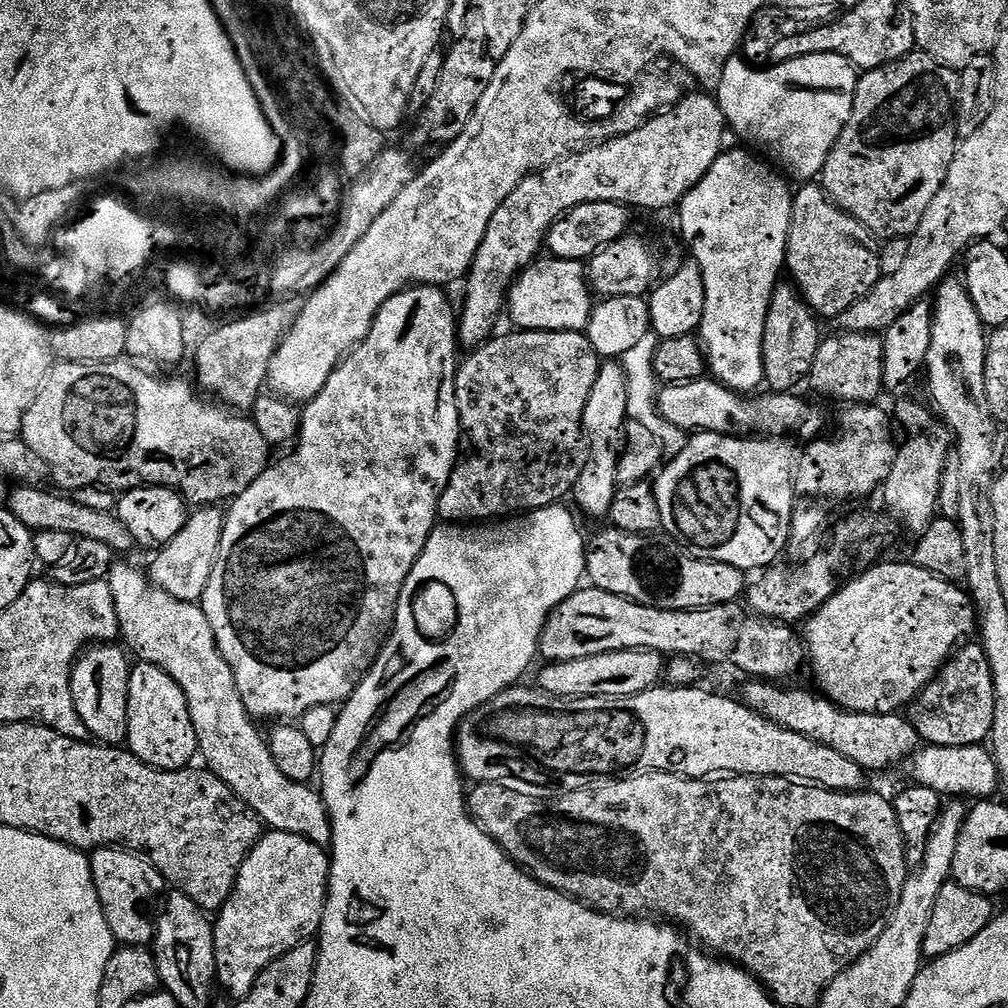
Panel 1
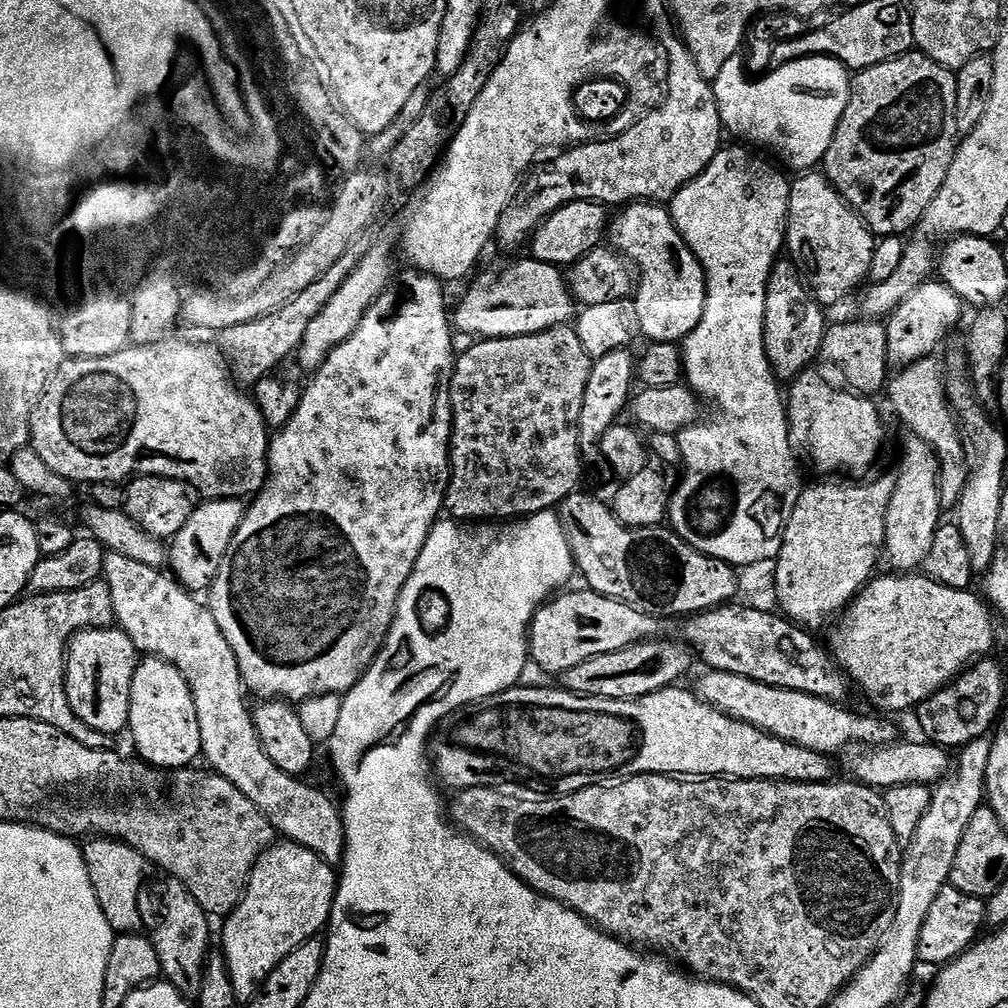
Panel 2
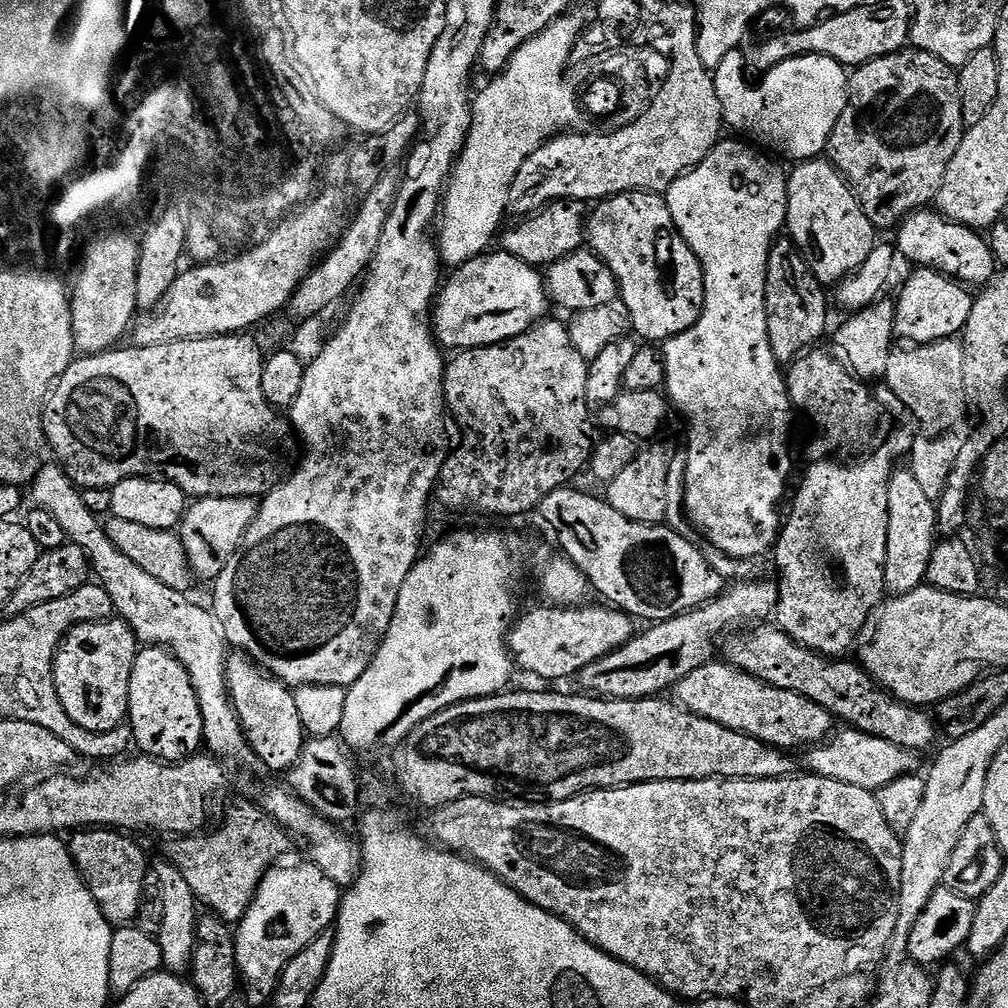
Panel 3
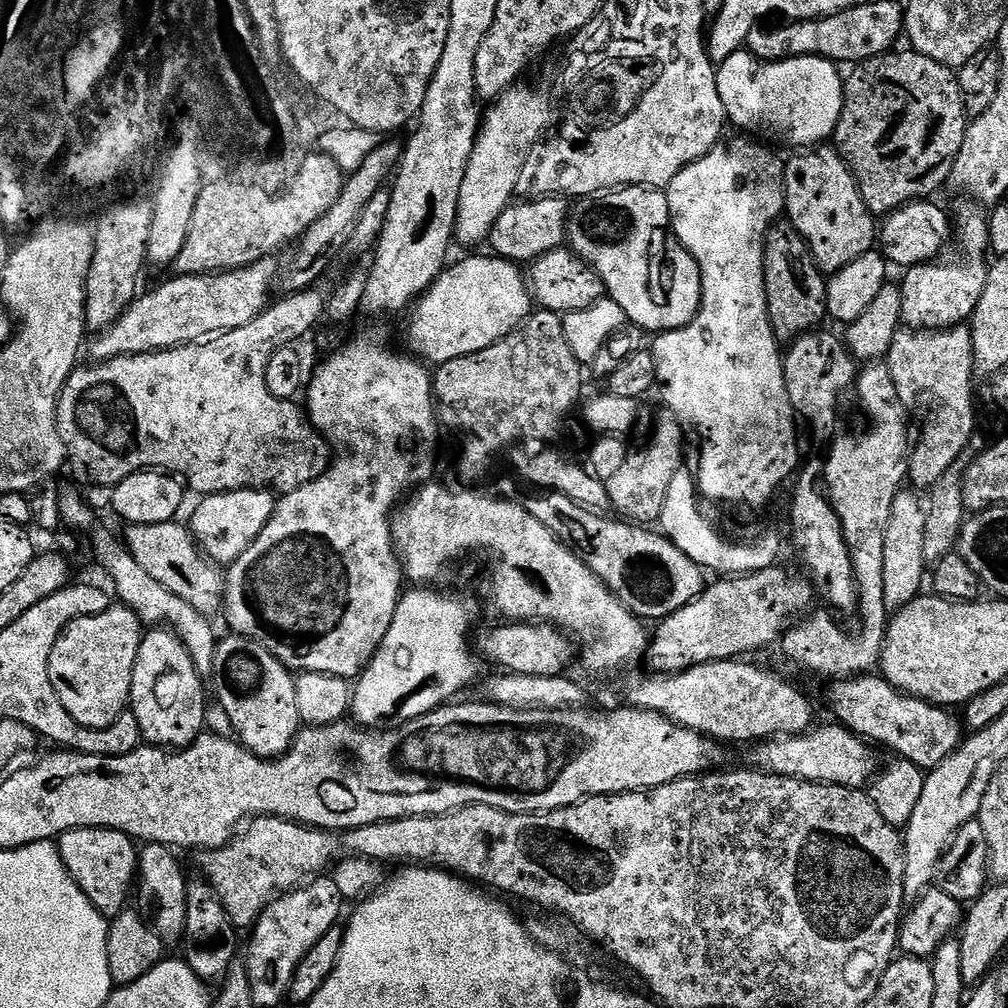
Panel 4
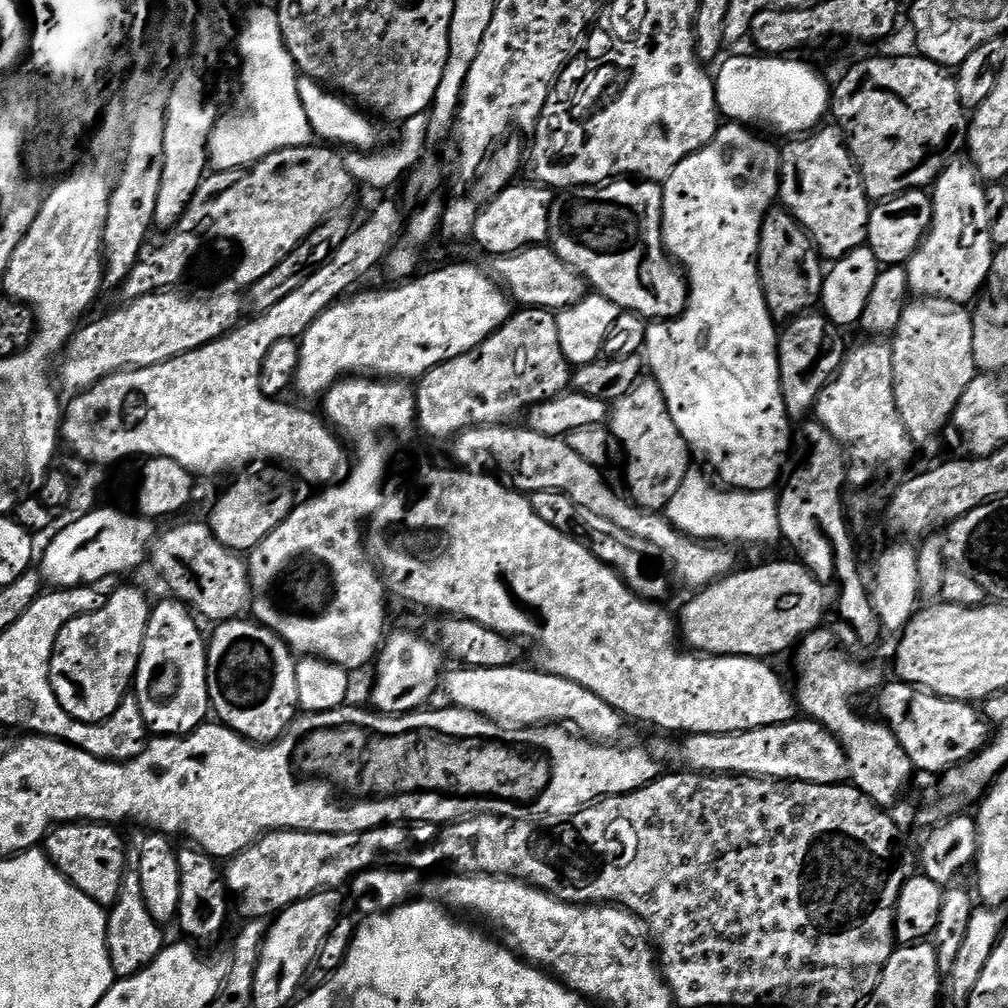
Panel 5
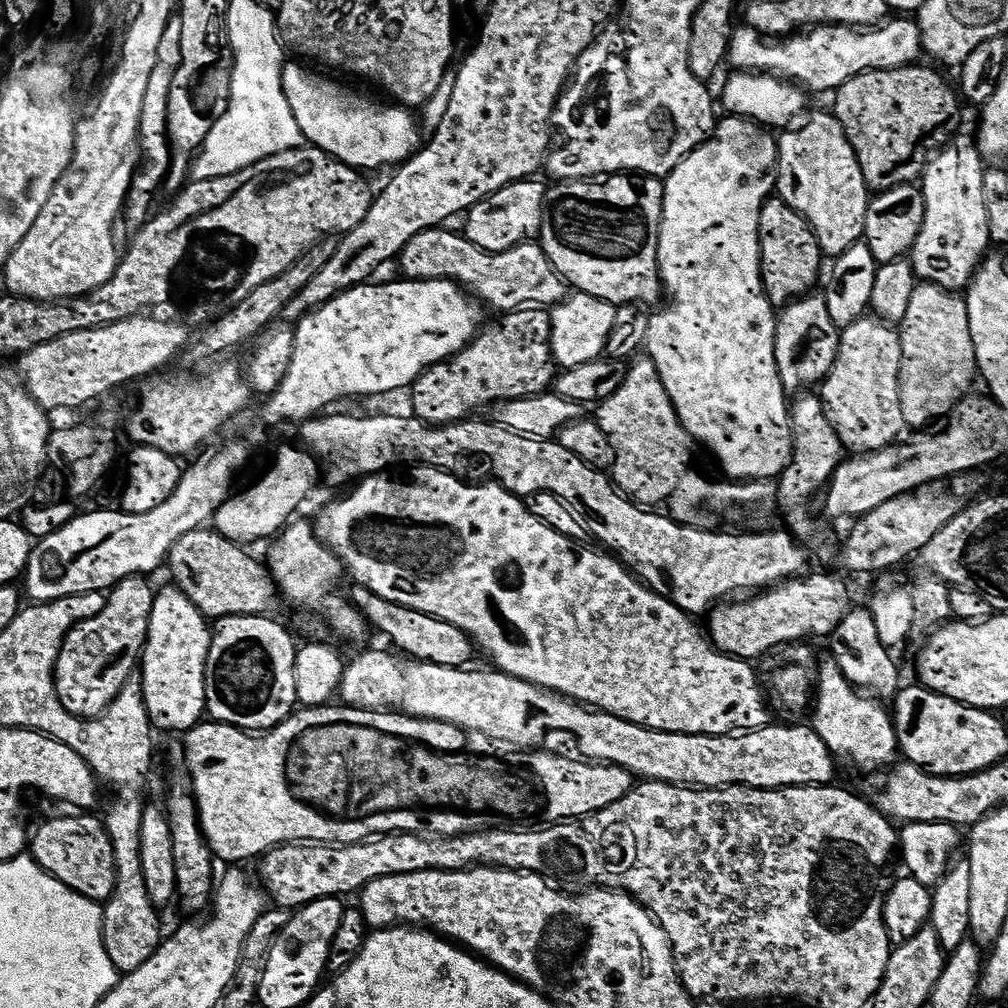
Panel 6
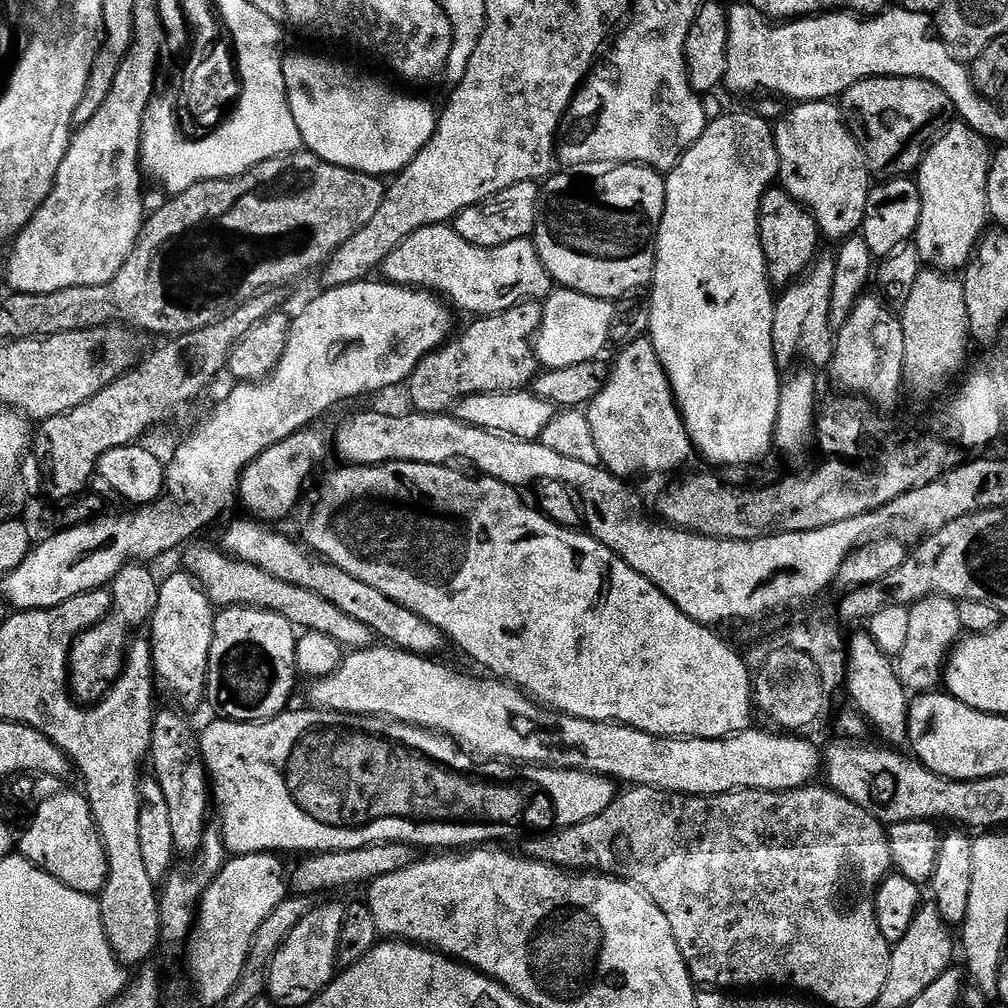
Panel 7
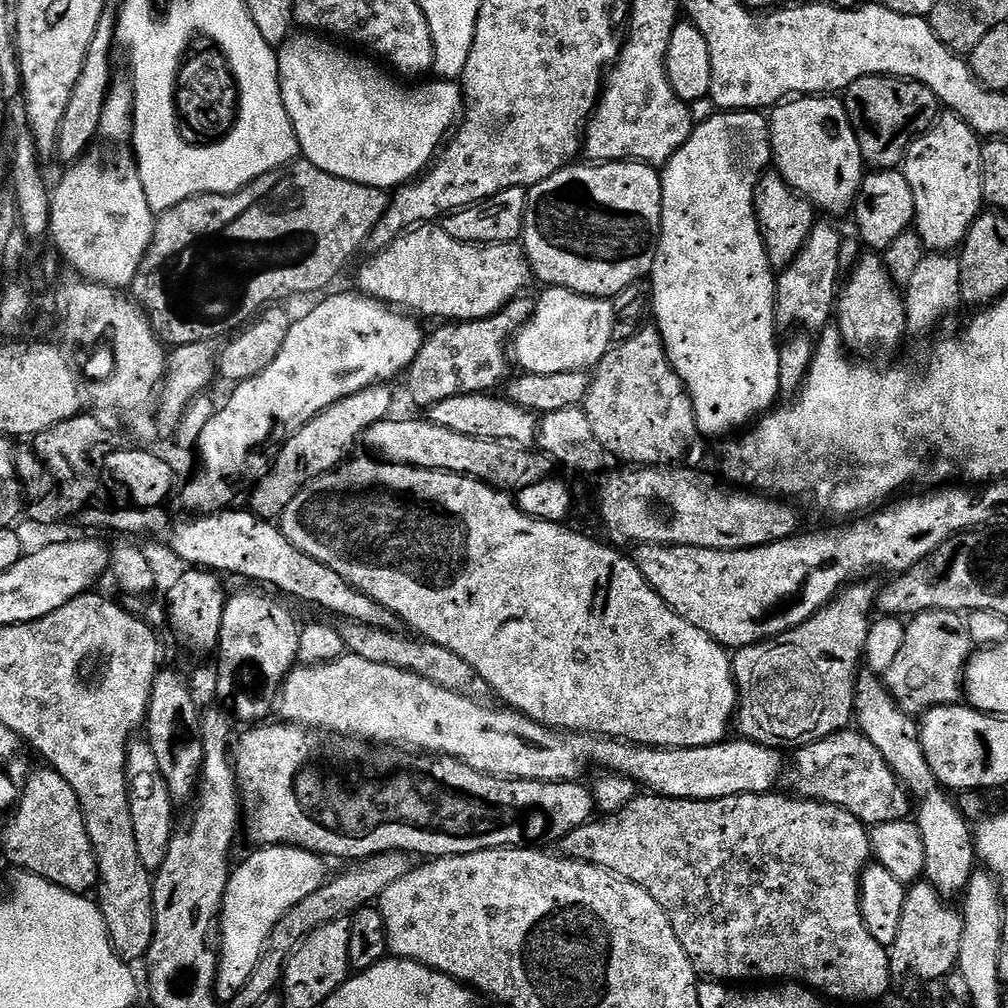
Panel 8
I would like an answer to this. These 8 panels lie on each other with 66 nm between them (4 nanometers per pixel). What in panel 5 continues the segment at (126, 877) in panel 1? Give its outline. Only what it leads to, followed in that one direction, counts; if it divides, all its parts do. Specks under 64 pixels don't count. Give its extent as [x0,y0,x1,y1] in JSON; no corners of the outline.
[46,822,129,906]

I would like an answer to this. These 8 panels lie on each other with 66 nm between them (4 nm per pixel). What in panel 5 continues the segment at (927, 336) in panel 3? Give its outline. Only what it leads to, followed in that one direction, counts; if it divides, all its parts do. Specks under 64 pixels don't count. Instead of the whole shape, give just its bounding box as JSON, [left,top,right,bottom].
[907,162,994,306]

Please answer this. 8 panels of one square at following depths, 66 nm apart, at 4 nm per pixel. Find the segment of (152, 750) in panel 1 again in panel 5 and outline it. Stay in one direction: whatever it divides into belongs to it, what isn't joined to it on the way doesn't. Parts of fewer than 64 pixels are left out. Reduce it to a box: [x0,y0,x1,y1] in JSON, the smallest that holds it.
[134,598,210,737]

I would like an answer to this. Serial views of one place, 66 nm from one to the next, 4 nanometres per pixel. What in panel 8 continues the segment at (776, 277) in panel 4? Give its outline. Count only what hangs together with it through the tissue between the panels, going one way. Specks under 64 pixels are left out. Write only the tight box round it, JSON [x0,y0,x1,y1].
[754,170,818,270]

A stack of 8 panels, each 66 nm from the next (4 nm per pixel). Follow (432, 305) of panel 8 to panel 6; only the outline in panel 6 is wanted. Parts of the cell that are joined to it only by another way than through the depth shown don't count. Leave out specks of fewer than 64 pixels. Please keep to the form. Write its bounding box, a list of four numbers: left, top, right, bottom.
[398,226,569,314]

